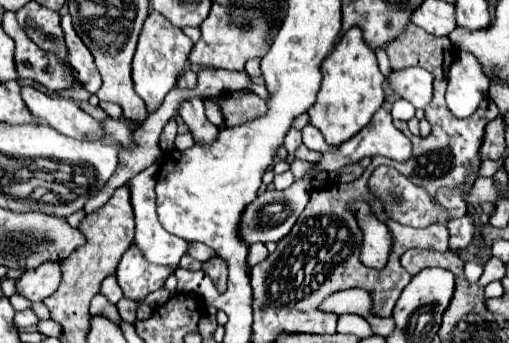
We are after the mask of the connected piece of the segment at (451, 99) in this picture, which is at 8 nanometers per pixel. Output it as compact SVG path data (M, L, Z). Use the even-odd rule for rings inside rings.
M459 51L451 65L445 101L455 117L469 117L489 93L489 81L479 69L479 61L467 51Z

